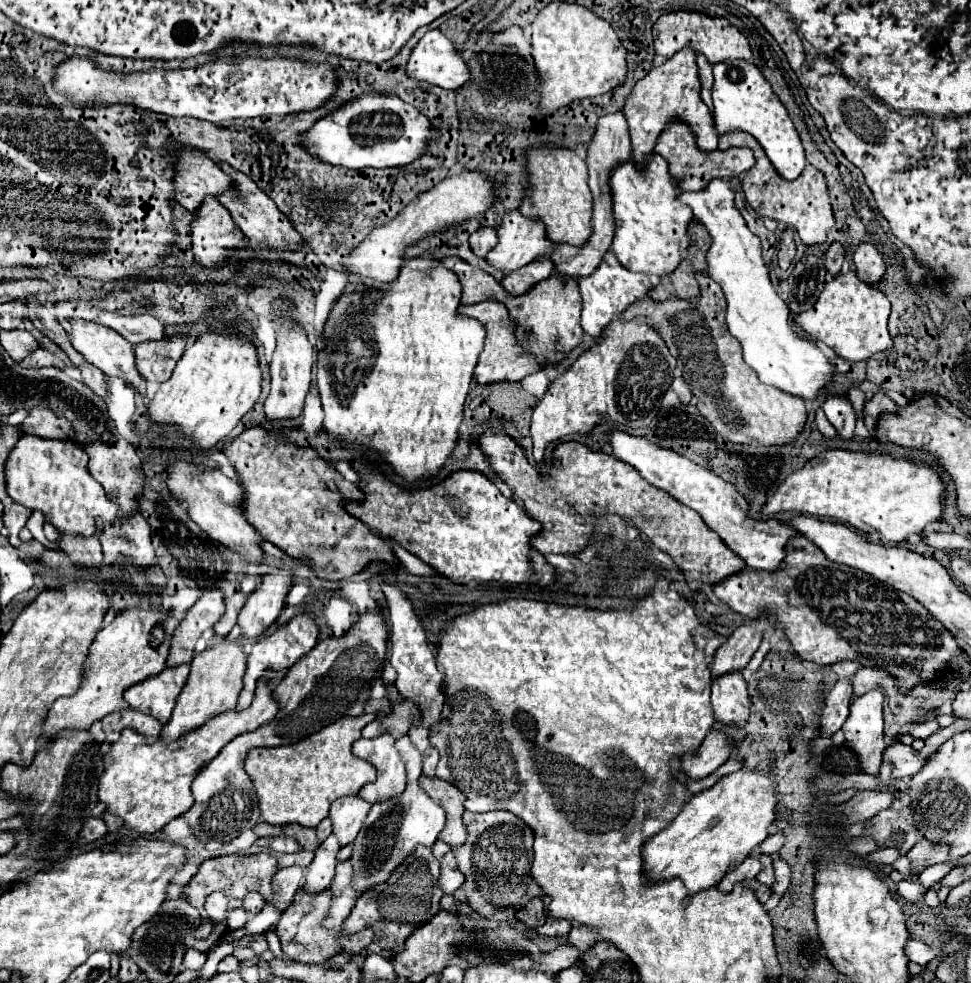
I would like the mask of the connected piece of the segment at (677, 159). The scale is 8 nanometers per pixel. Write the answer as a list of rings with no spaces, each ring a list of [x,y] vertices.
[[[677,118],[667,122],[665,130],[661,132],[661,136],[657,140],[655,152],[661,154],[669,162],[669,172],[671,172],[673,180],[677,180],[679,188],[683,188],[683,190],[703,190],[709,180],[713,180],[713,178],[729,180],[733,176],[743,174],[745,170],[749,170],[755,164],[753,152],[749,148],[727,148],[727,150],[711,150],[711,152],[701,150],[695,144],[695,134],[693,134],[691,126],[687,126],[687,122],[677,120]]]

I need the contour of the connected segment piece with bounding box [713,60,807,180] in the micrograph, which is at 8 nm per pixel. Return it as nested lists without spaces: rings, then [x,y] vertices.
[[[729,60],[729,62],[717,62],[713,64],[713,120],[719,134],[731,132],[731,130],[743,130],[757,138],[757,142],[763,146],[767,158],[775,166],[775,170],[789,180],[795,180],[807,160],[805,150],[801,144],[801,138],[789,118],[789,112],[781,104],[779,96],[773,92],[771,84],[763,76],[763,72],[747,62],[747,60]]]

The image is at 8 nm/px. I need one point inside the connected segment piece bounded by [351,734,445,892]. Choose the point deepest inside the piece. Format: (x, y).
(394, 827)

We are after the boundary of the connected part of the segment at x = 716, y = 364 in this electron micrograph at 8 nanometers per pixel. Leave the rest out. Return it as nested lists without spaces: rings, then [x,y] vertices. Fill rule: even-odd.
[[[697,272],[695,278],[701,288],[699,296],[689,300],[673,296],[665,302],[643,298],[621,312],[621,318],[631,320],[635,316],[645,316],[649,324],[661,332],[669,352],[677,358],[677,366],[683,372],[681,376],[693,390],[699,412],[725,440],[741,444],[793,442],[807,420],[803,398],[783,394],[781,390],[759,382],[757,374],[745,364],[737,338],[727,334],[727,324],[723,322],[723,292],[707,278],[707,274]]]

